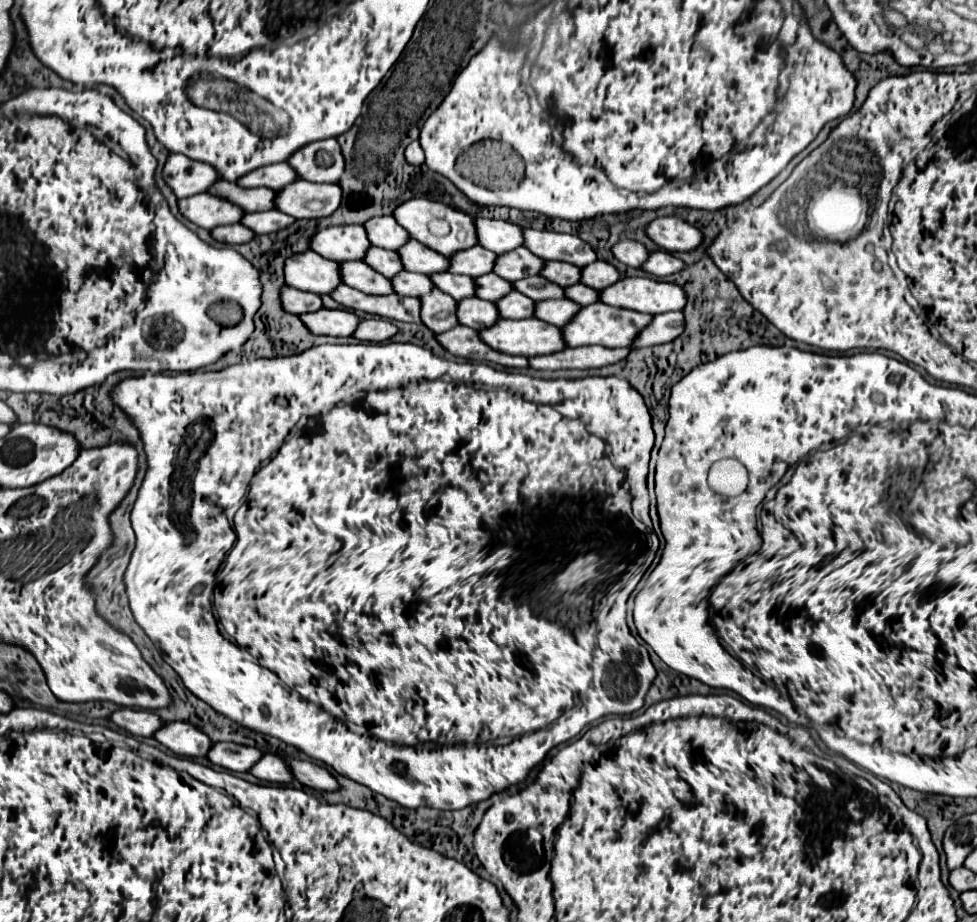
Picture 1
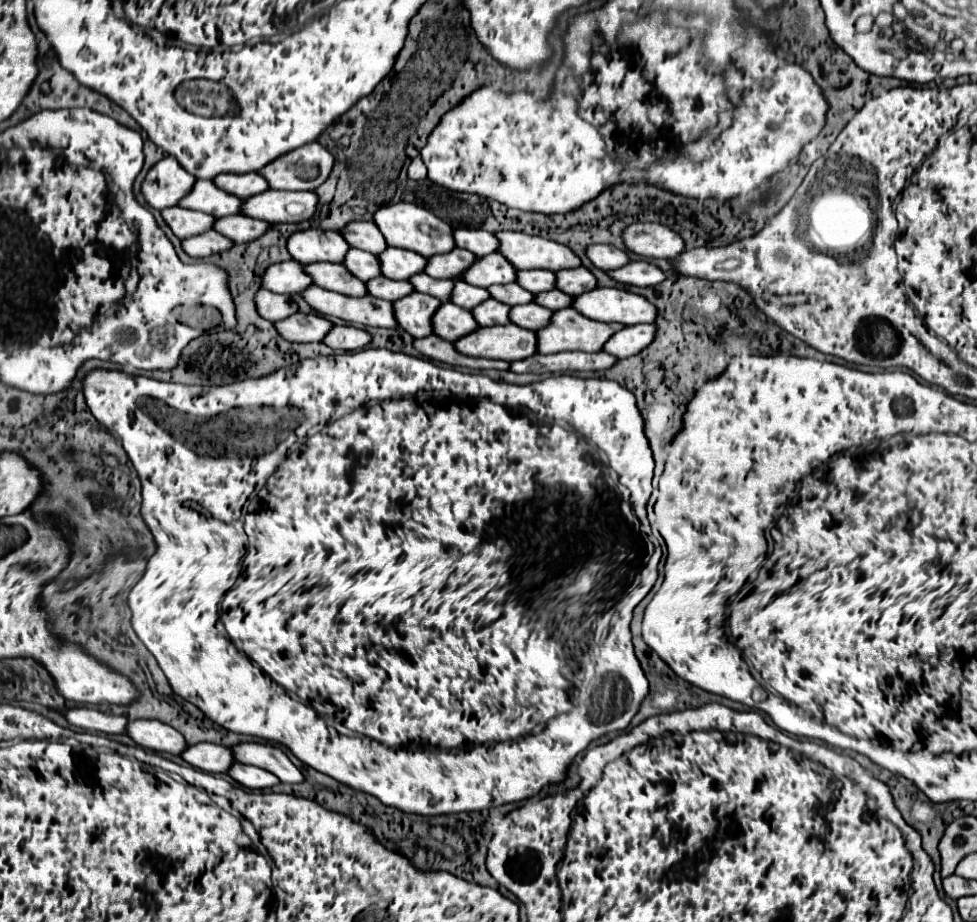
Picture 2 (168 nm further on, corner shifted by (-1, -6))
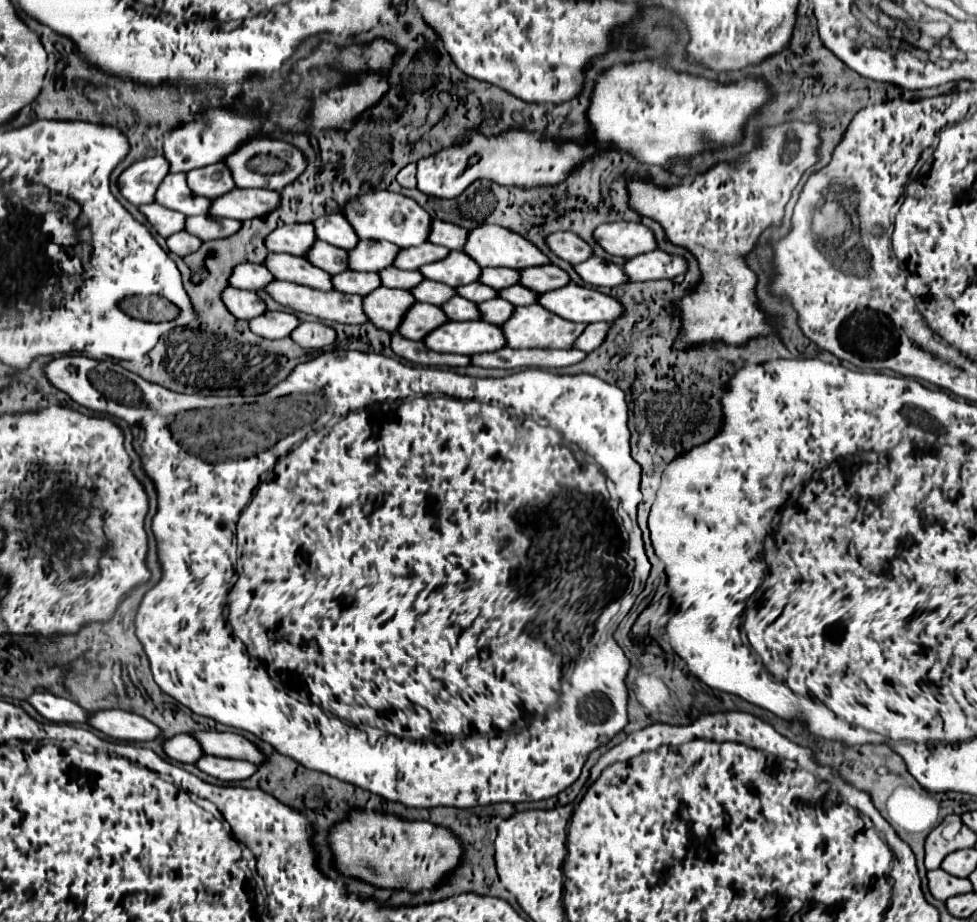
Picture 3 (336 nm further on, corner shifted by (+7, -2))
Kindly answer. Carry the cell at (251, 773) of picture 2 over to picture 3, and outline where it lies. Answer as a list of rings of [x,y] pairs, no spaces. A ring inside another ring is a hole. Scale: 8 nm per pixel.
[[[206,754],[200,756],[200,760],[194,766],[218,780],[246,780],[256,770],[256,764],[246,760],[218,758],[218,756],[206,756]]]

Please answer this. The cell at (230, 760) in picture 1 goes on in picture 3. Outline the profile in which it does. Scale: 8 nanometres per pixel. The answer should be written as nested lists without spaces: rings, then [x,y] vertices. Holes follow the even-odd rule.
[[[178,734],[162,744],[162,750],[168,758],[182,762],[182,764],[194,764],[202,756],[202,748],[190,734]]]

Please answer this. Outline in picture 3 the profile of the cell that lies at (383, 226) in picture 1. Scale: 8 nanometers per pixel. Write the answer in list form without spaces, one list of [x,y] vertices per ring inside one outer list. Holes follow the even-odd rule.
[[[326,214],[320,216],[312,222],[314,226],[314,234],[318,240],[324,240],[332,246],[350,250],[350,246],[354,246],[354,242],[358,242],[358,238],[350,240],[344,234],[354,234],[354,230],[350,230],[350,224],[346,222],[346,218],[342,218],[342,214]]]

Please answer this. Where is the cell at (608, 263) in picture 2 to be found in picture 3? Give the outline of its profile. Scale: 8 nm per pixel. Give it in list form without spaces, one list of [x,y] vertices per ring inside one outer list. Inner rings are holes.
[[[570,232],[550,234],[550,236],[546,236],[546,244],[558,258],[562,258],[570,264],[584,262],[586,258],[592,256],[590,244],[586,244],[582,238],[578,238],[576,234],[570,234]]]

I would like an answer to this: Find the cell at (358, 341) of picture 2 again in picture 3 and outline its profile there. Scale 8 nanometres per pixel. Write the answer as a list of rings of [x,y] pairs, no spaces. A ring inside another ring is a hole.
[[[302,322],[296,330],[292,330],[290,338],[300,348],[322,348],[336,340],[336,332],[322,322]]]

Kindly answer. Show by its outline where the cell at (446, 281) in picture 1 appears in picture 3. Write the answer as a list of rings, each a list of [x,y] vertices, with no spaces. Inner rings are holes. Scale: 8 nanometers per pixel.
[[[388,266],[386,270],[380,270],[378,276],[382,280],[382,286],[386,286],[386,288],[402,288],[402,290],[410,290],[410,288],[418,286],[418,282],[424,280],[418,272],[398,270],[394,266]]]

